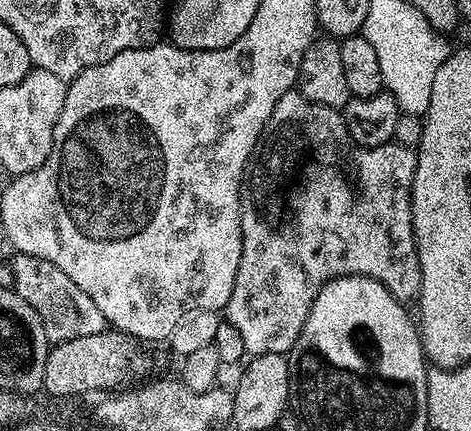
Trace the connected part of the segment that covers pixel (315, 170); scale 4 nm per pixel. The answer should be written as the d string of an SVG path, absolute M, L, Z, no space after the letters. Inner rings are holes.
M296 89L284 93L280 101L276 101L276 109L272 109L272 117L268 117L268 125L264 125L262 135L250 155L248 174L242 189L242 252L240 265L236 269L236 281L232 285L232 297L228 297L228 305L224 308L225 322L231 323L240 333L244 341L247 356L264 353L280 353L286 355L300 335L304 321L312 309L314 299L320 289L328 281L339 279L345 275L363 275L372 277L392 293L402 303L410 305L417 300L420 293L420 261L414 240L414 222L412 221L412 205L410 204L410 186L414 180L418 157L413 147L391 141L379 147L361 147L352 141L346 128L346 118L337 107L316 105L316 101L308 101Z

